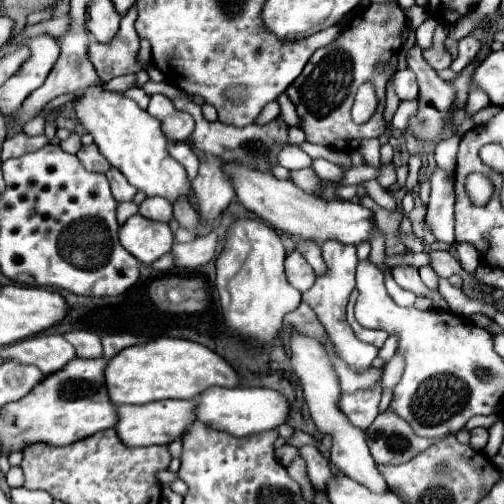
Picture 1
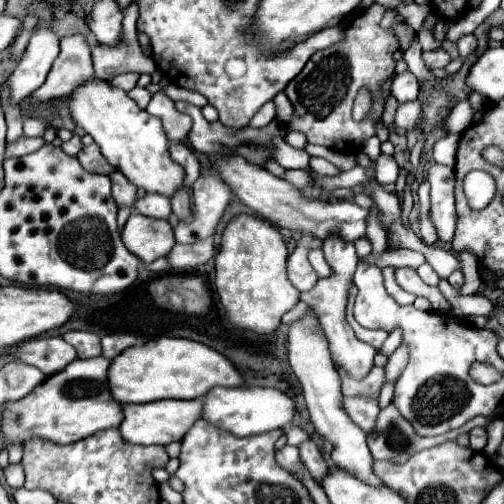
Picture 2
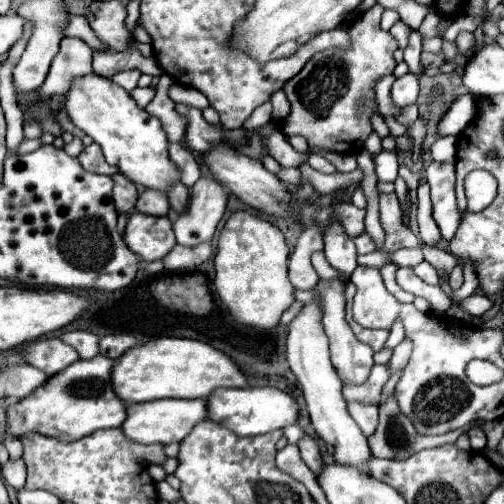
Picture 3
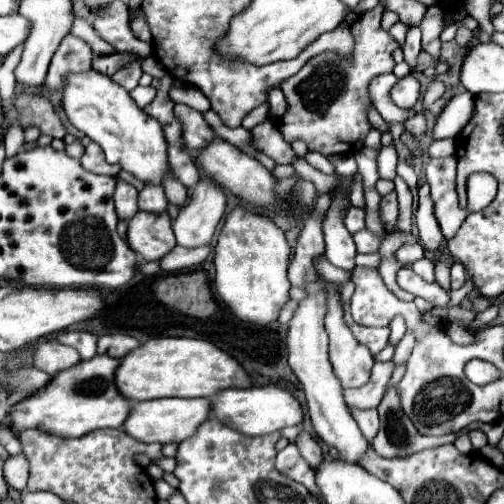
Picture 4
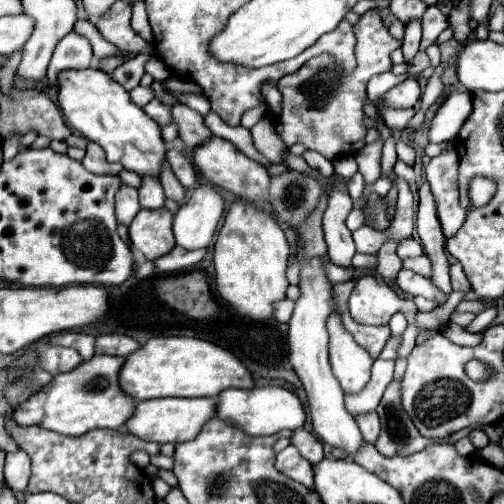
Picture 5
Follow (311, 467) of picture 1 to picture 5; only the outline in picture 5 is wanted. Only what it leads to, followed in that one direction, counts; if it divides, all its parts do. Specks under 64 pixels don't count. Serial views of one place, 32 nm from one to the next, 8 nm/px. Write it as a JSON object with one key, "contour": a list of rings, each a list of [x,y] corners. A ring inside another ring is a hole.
{"contour":[[[300,428],[300,430],[296,430],[296,434],[290,438],[290,442],[298,448],[298,452],[314,466],[314,464],[318,464],[322,458],[324,458],[324,450],[322,450],[322,442],[314,436],[314,434],[310,434],[310,432],[306,432],[304,428]]]}

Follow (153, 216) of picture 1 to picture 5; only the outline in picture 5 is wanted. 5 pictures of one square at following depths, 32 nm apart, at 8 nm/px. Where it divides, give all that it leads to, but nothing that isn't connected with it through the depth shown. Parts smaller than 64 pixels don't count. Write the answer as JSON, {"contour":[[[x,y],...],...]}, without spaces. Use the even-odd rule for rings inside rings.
{"contour":[[[144,178],[142,180],[142,188],[140,188],[140,206],[146,210],[158,210],[164,208],[164,190],[160,188],[158,180],[152,178]]]}

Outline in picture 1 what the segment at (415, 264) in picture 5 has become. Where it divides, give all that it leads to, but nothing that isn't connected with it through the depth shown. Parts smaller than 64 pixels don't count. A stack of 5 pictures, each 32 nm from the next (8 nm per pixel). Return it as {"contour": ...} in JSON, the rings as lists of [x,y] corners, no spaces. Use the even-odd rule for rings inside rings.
{"contour":[[[422,266],[418,272],[420,272],[422,282],[424,282],[430,290],[438,290],[438,274],[436,274],[430,266]]]}

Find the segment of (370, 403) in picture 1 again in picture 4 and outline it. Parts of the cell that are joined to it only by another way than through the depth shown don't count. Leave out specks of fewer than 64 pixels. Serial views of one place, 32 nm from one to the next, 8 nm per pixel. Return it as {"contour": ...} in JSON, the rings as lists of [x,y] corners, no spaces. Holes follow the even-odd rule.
{"contour":[[[350,408],[350,412],[352,412],[354,420],[358,422],[358,426],[360,426],[362,434],[366,436],[366,440],[372,440],[378,432],[378,412],[376,412],[376,408],[374,410],[372,408],[366,408],[366,410]]]}

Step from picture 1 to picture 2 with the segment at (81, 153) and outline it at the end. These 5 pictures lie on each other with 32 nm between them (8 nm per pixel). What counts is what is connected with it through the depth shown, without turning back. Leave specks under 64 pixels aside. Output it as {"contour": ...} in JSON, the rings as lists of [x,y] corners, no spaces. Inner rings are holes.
{"contour":[[[96,144],[84,146],[84,148],[78,152],[78,160],[80,160],[80,164],[82,164],[88,172],[108,174],[108,172],[114,170],[114,168],[104,160],[104,156],[100,154],[100,148],[98,148]]]}

